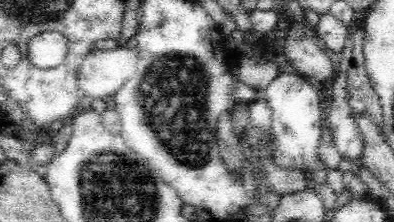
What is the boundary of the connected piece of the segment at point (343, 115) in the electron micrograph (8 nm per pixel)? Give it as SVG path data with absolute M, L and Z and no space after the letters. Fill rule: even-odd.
M352 32L348 34L348 46L342 48L342 60L338 60L338 78L334 82L334 92L332 92L332 106L326 110L328 126L332 126L334 132L334 146L340 152L344 160L358 162L364 152L364 140L358 130L354 110L348 102L348 92L346 92L346 82L348 82L348 72L350 72L350 62L352 62L352 50L354 50L354 40Z

